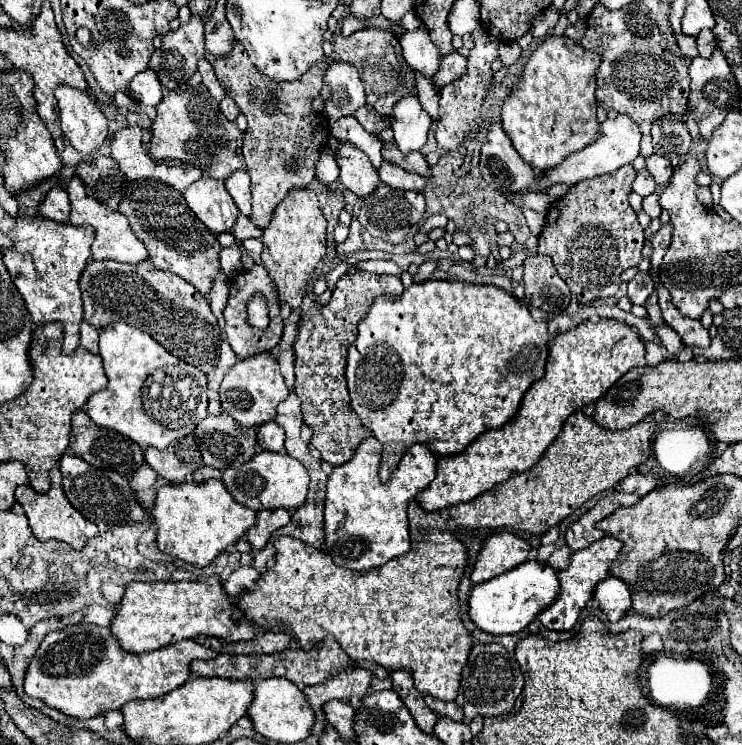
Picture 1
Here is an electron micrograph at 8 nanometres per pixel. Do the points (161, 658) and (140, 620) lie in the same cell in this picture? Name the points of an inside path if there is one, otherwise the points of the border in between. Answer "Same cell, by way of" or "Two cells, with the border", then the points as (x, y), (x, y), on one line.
Two cells, with the border (126, 651), (141, 655), (170, 645), (170, 643), (183, 640)

